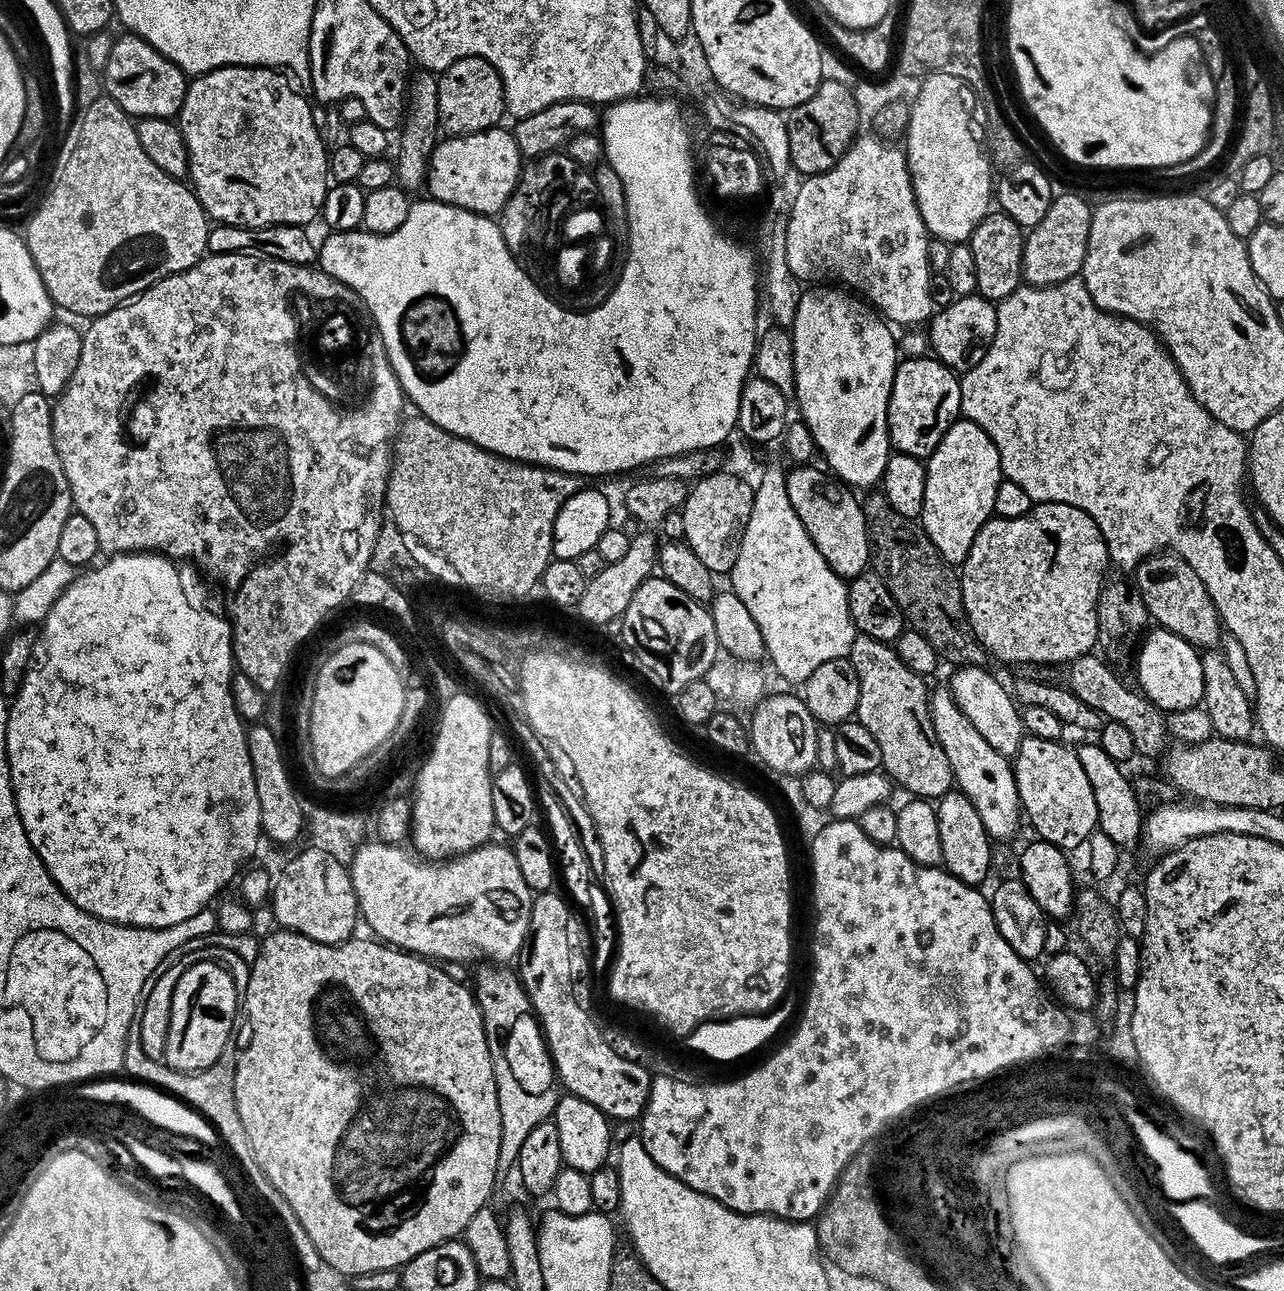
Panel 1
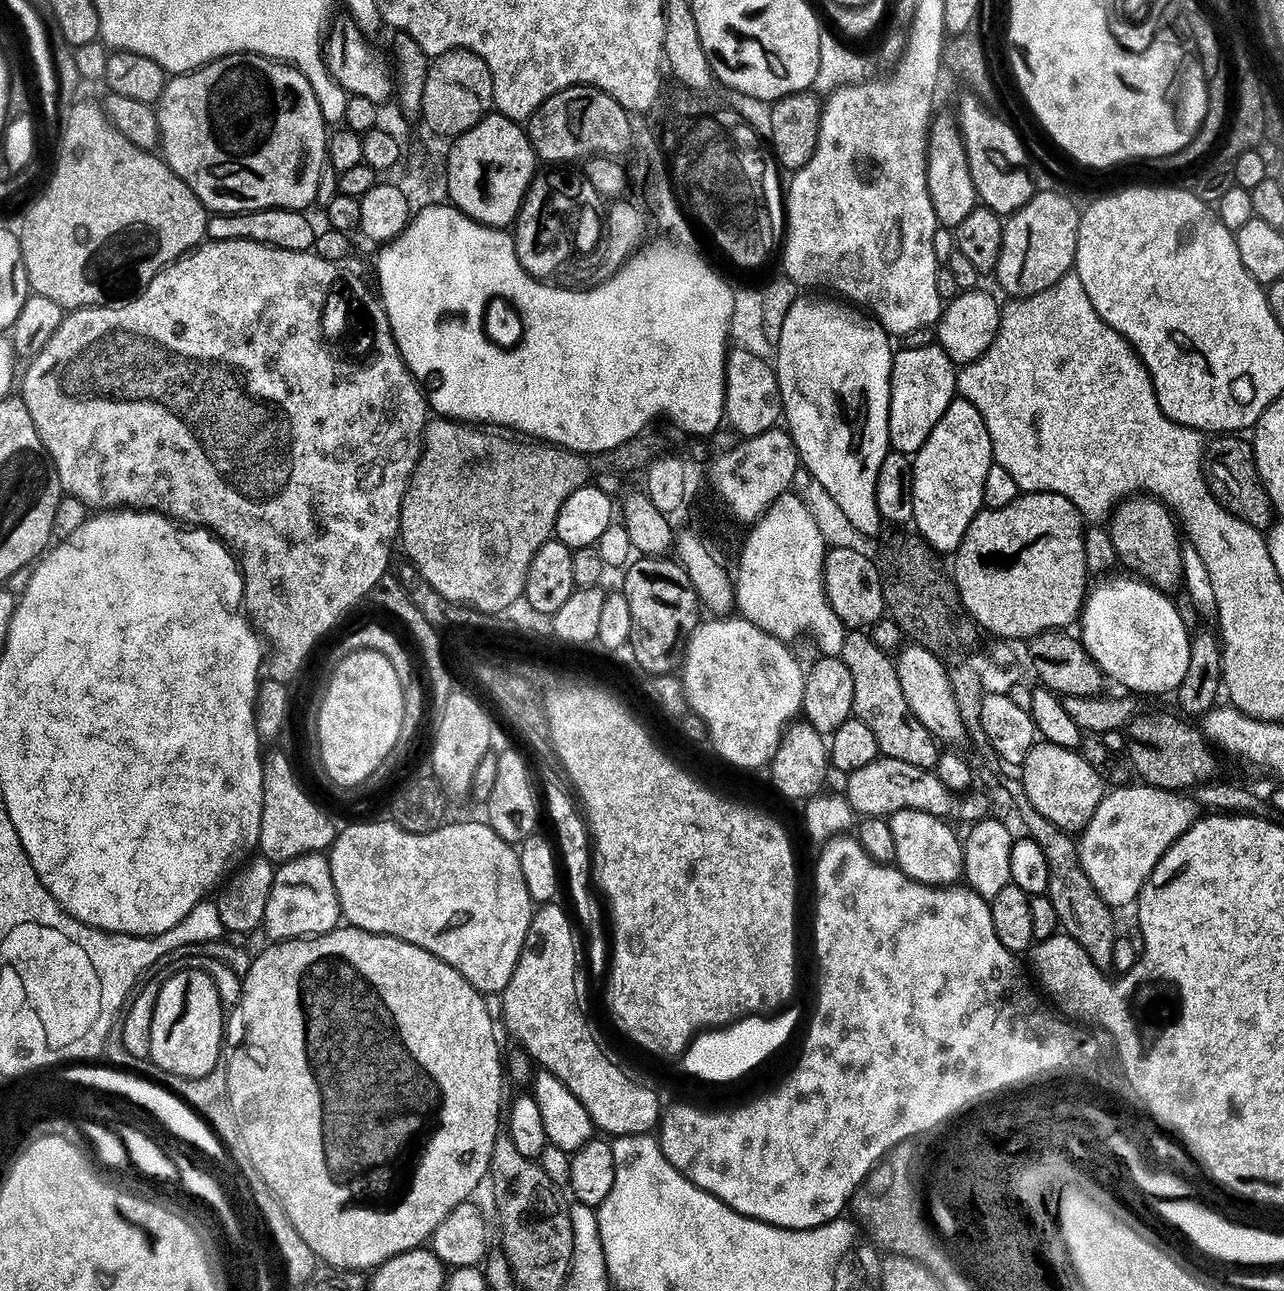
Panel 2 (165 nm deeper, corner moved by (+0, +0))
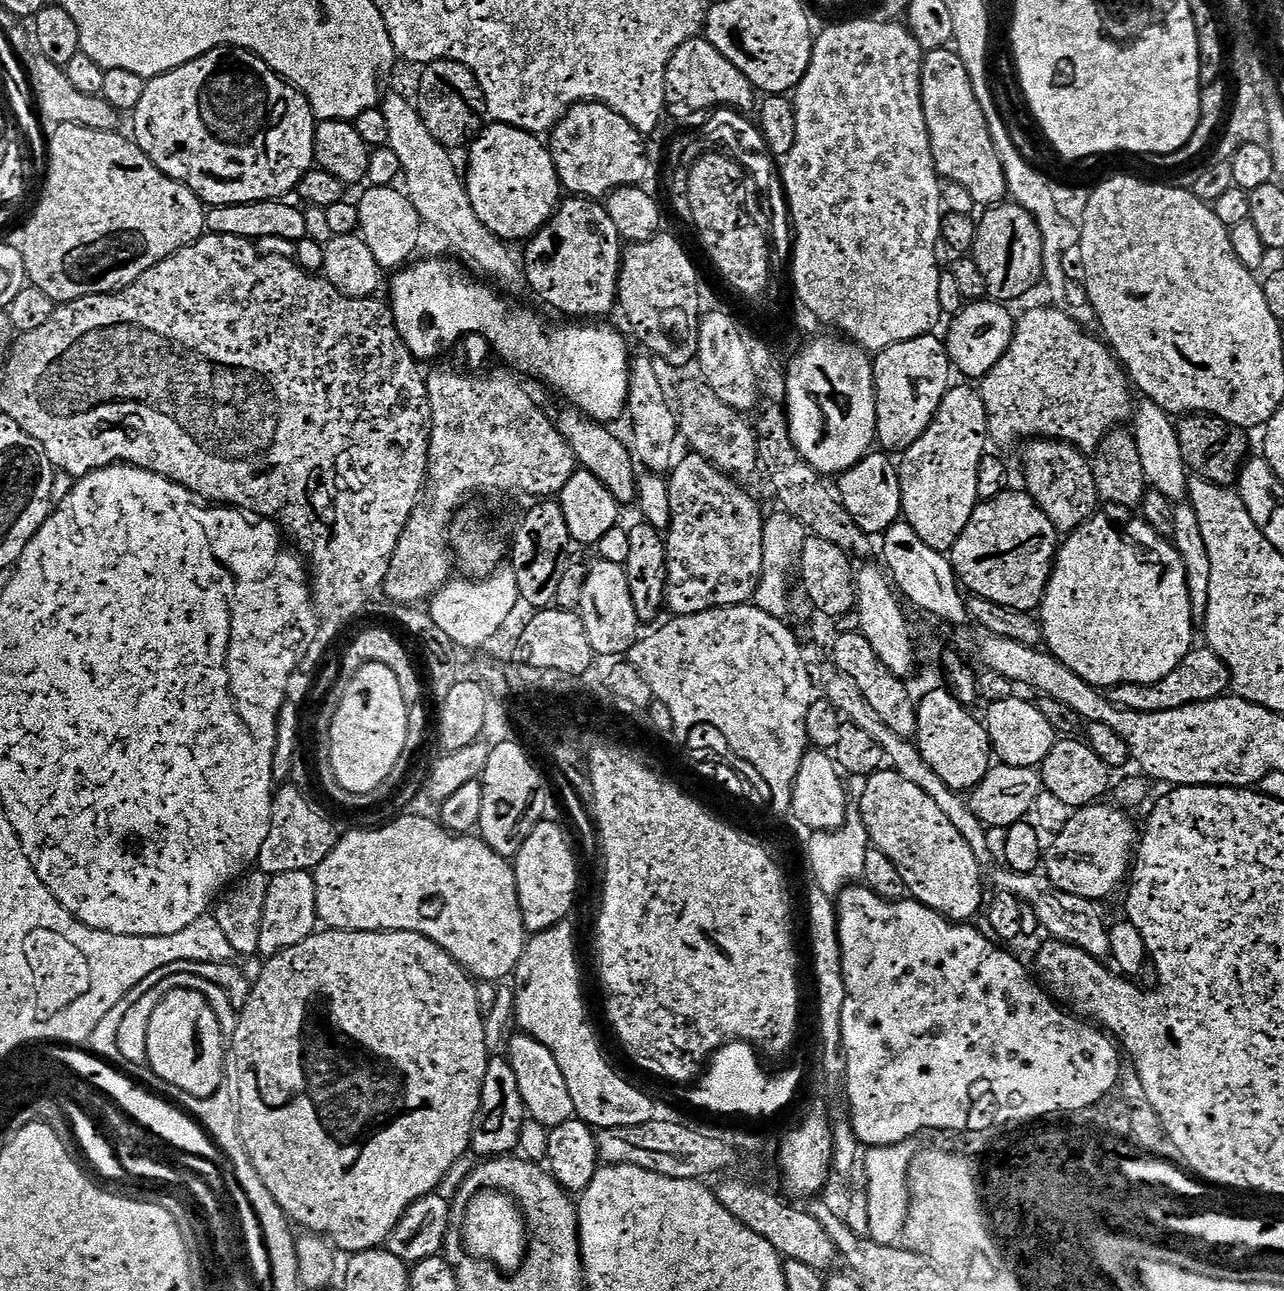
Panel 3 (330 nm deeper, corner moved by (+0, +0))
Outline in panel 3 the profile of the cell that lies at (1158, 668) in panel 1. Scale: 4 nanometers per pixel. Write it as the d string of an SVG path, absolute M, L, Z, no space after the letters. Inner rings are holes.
M1093 515L1091 519L1080 525L1080 527L1067 533L1059 545L1056 559L1052 565L1052 573L1044 590L1044 596L1040 599L1038 609L1042 640L1046 645L1047 651L1051 652L1054 658L1058 658L1058 662L1070 666L1070 670L1074 670L1074 674L1078 674L1078 678L1093 684L1098 689L1109 690L1118 687L1120 684L1156 684L1166 678L1171 671L1174 671L1179 666L1184 655L1192 651L1194 647L1194 641L1192 641L1194 617L1191 600L1188 597L1183 560L1179 557L1179 552L1172 540L1159 536L1143 518L1136 518L1136 520L1130 521L1119 532L1106 517L1100 515Z

